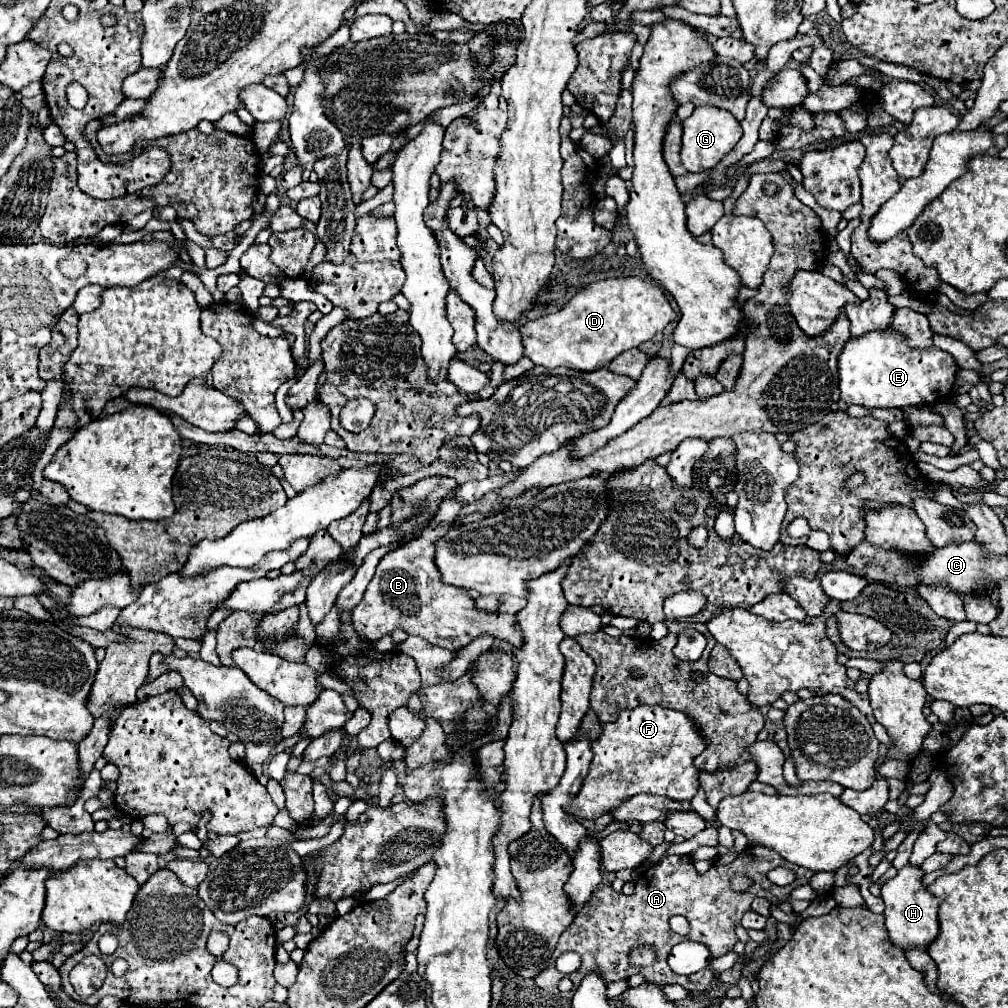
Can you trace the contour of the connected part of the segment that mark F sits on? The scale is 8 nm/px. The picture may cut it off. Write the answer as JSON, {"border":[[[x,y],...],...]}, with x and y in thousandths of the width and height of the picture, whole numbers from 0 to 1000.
{"border":[[[633,700],[629,704],[617,704],[611,716],[595,720],[595,732],[585,734],[589,746],[585,766],[579,772],[575,786],[562,802],[563,808],[589,813],[607,800],[613,800],[619,792],[631,788],[659,790],[671,796],[687,794],[690,790],[694,780],[688,750],[700,742],[700,736],[681,708],[655,700]]]}

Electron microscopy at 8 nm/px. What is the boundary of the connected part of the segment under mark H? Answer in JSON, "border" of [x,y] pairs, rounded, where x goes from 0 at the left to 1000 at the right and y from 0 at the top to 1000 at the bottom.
{"border":[[[899,857],[895,863],[891,863],[891,867],[885,873],[877,875],[875,879],[875,891],[879,897],[877,919],[883,935],[895,942],[907,942],[907,940],[921,942],[923,937],[933,927],[931,909],[929,909],[933,895],[929,895],[929,891],[915,879],[915,869],[917,869],[915,863]]]}

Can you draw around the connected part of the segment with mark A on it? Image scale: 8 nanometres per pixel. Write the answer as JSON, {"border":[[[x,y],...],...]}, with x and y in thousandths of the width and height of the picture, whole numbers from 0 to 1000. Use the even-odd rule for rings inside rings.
{"border":[[[746,839],[746,843],[736,845],[726,857],[720,857],[720,859],[706,857],[706,861],[698,869],[694,869],[690,865],[688,853],[683,847],[679,847],[679,849],[667,847],[661,853],[643,861],[635,869],[637,877],[631,877],[631,883],[625,889],[611,885],[607,881],[591,881],[587,895],[583,895],[583,901],[579,901],[575,907],[571,907],[569,915],[556,929],[554,938],[548,946],[546,958],[532,968],[532,976],[542,984],[548,984],[548,986],[554,986],[554,988],[565,992],[567,984],[558,986],[554,982],[554,974],[558,972],[558,968],[563,968],[569,974],[569,978],[573,978],[579,968],[583,968],[591,962],[591,966],[595,966],[603,976],[611,974],[611,972],[621,972],[627,966],[636,966],[643,973],[651,974],[655,978],[675,976],[675,978],[683,980],[685,984],[698,984],[704,978],[704,974],[708,972],[708,964],[706,962],[694,962],[687,968],[671,968],[663,960],[659,942],[663,942],[664,945],[669,937],[673,937],[679,931],[685,931],[690,935],[698,935],[708,950],[722,946],[728,940],[728,937],[732,935],[728,921],[734,917],[736,907],[744,901],[744,897],[750,889],[758,889],[766,897],[774,897],[788,881],[802,877],[806,867],[808,867],[806,863],[798,863],[796,859],[786,859],[784,855],[778,855],[778,851],[774,851],[768,843],[762,843],[758,839]],[[770,859],[778,859],[782,863],[788,863],[790,873],[782,879],[770,879],[764,873],[760,877],[760,871],[762,871],[760,867]],[[728,867],[742,869],[746,873],[744,881],[738,885],[728,885],[724,881],[724,873]],[[669,907],[677,907],[683,911],[683,915],[685,915],[683,929],[675,929],[675,927],[669,927],[665,923],[663,911]],[[635,935],[647,935],[651,938],[651,942],[653,942],[651,944],[651,948],[653,948],[651,958],[639,960],[630,958],[627,962],[627,958],[623,958],[623,942],[627,942],[627,938],[633,938]],[[560,944],[571,944],[577,950],[577,958],[567,966],[558,966],[550,958],[552,950]]]}

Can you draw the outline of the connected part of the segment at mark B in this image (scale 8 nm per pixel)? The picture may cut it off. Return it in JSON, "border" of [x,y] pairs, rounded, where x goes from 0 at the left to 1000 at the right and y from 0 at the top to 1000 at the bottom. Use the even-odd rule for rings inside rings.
{"border":[[[442,496],[437,502],[431,522],[423,524],[417,534],[391,544],[377,556],[357,601],[349,605],[349,621],[355,633],[373,637],[385,631],[389,625],[399,623],[409,631],[417,631],[423,637],[444,645],[454,645],[466,639],[478,627],[484,627],[504,637],[516,637],[516,623],[512,621],[510,611],[494,607],[480,609],[472,605],[470,595],[462,585],[444,581],[437,575],[437,567],[431,560],[431,536],[438,534],[444,528],[446,518],[456,510],[456,504],[456,498]]]}

